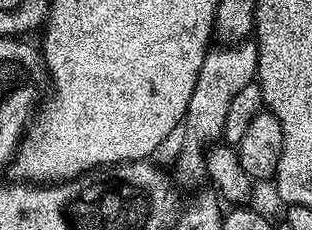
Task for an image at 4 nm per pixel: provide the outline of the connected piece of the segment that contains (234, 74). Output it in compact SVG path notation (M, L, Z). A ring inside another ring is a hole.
M255 41L238 42L235 44L220 44L209 49L208 55L202 60L202 68L198 72L198 80L194 84L194 92L190 92L190 104L184 113L182 130L192 139L180 150L180 159L176 162L176 170L192 182L195 178L204 178L206 174L206 145L223 139L226 128L226 115L230 112L230 103L234 96L246 88L246 84L256 81L258 56Z

